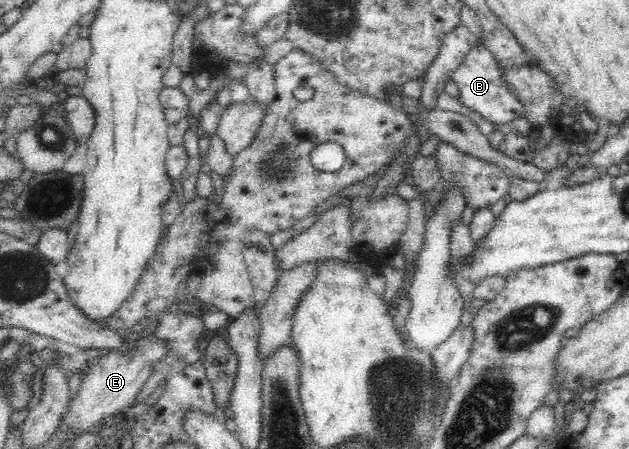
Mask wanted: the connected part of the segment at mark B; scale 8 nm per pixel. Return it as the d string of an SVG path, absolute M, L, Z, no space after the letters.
M479 44L472 47L461 66L456 67L456 71L452 72L451 80L458 86L456 107L462 105L480 115L484 121L495 124L509 124L514 119L521 118L522 105L520 101L502 86L496 60L485 47Z

